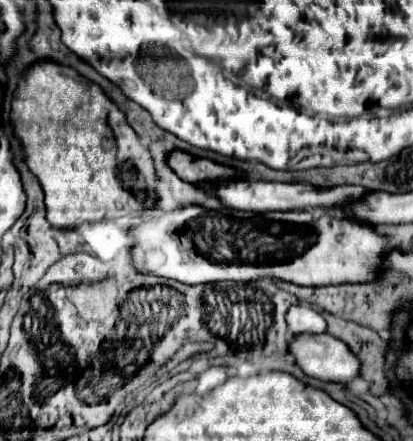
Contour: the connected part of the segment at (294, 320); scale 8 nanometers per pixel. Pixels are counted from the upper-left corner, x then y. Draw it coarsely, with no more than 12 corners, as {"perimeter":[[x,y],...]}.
{"perimeter":[[292,307],[286,323],[294,335],[320,335],[326,321],[316,309]]}

